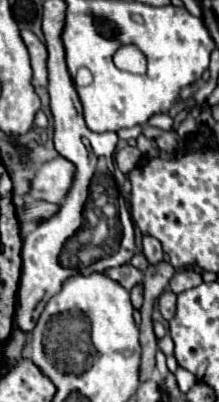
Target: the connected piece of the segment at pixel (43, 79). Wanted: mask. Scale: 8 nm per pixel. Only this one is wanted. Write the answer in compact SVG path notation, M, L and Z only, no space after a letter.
M21 31L21 39L27 45L31 67L33 67L33 87L45 87L47 85L47 47L33 35L31 31Z

